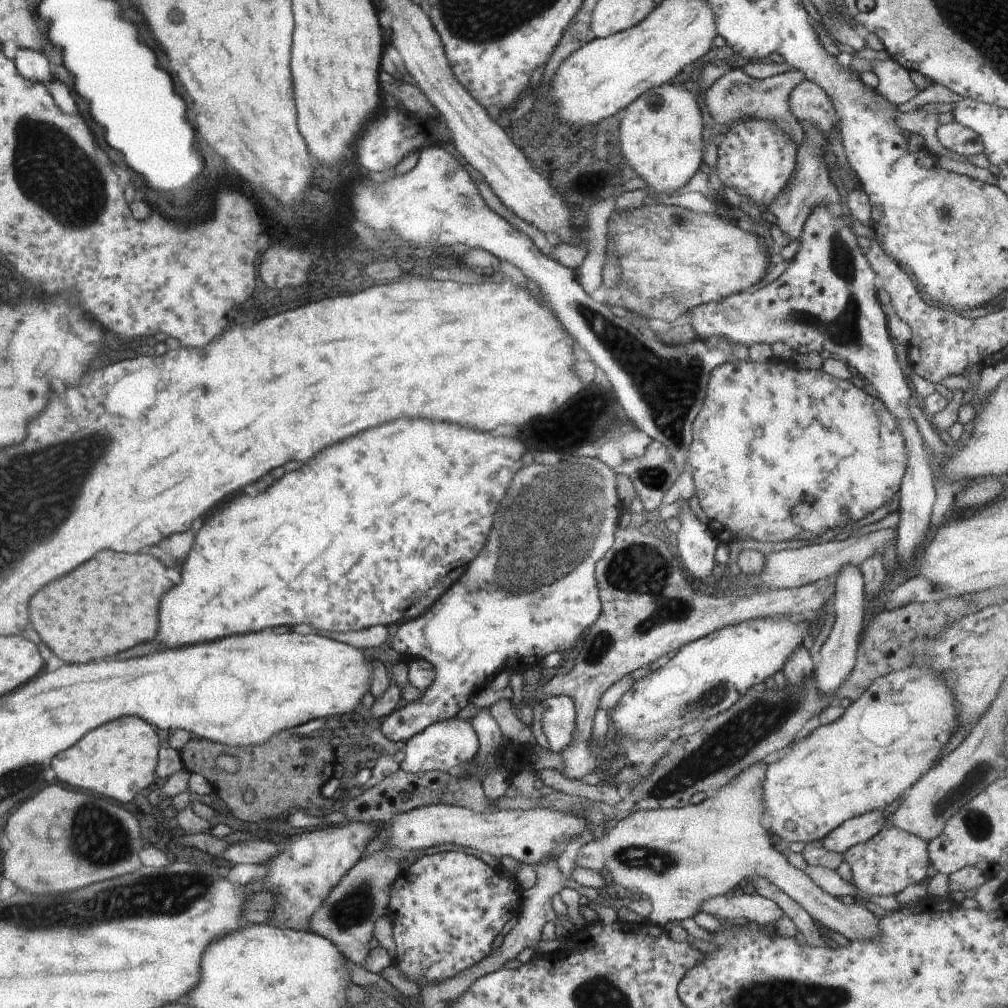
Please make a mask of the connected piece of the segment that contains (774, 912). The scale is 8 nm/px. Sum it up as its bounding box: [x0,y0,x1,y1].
[698,891,783,926]

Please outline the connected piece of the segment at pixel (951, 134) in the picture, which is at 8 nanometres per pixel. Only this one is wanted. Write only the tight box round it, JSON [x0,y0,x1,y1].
[936,121,985,157]

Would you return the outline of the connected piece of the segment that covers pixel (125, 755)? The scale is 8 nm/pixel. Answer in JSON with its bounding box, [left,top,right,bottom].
[52,716,160,804]

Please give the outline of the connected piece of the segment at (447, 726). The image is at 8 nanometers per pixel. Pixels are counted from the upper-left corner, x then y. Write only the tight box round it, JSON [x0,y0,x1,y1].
[399,717,479,773]

